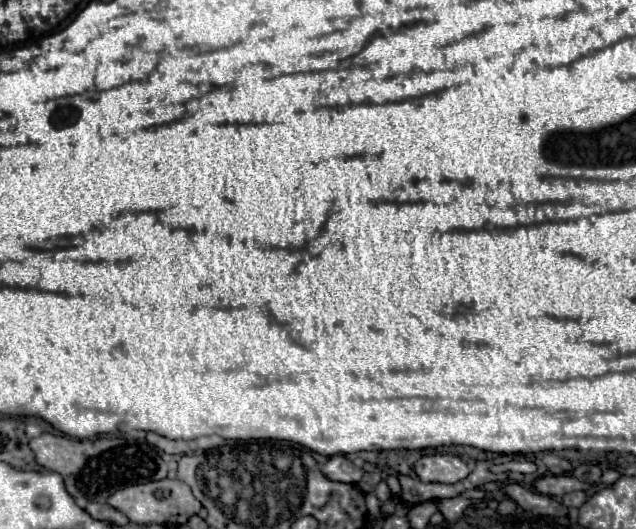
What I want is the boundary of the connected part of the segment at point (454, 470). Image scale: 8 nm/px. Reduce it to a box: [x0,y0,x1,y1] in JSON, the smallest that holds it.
[414,454,470,484]

